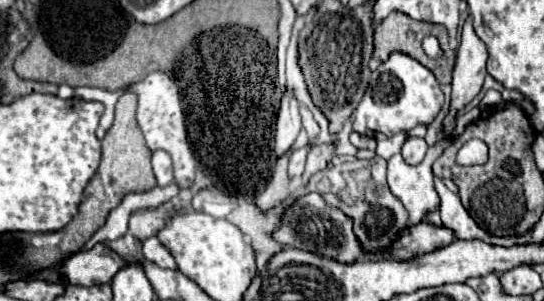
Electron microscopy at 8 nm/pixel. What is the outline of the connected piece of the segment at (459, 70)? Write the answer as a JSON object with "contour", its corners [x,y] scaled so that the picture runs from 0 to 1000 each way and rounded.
{"contour":[[[858,63],[851,83],[851,123],[847,123],[847,150],[844,150],[840,203],[833,229],[829,349],[825,349],[825,375],[814,395],[811,462],[822,462],[829,475],[840,468],[840,449],[836,449],[840,375],[855,362],[869,336],[869,322],[884,302],[888,262],[895,249],[892,209],[895,209],[895,156],[873,116],[866,63]]]}

